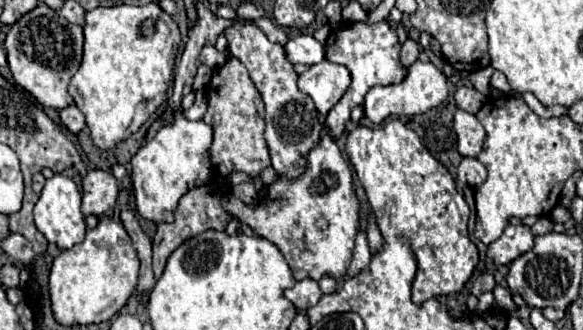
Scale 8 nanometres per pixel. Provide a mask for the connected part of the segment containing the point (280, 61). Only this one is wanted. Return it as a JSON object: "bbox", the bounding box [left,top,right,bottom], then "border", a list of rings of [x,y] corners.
{"bbox":[226,24,320,180],"border":[[[234,24],[226,30],[228,52],[236,56],[250,72],[250,78],[262,100],[266,104],[266,144],[272,156],[272,168],[278,176],[286,176],[288,180],[296,180],[306,170],[306,154],[316,146],[316,136],[320,136],[318,110],[310,96],[302,94],[296,86],[298,74],[294,66],[286,60],[284,48],[266,38],[266,34],[254,24]]]}

